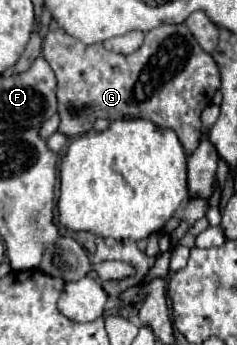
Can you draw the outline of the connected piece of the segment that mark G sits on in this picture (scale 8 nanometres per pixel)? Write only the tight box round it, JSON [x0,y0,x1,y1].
[43,24,221,156]

